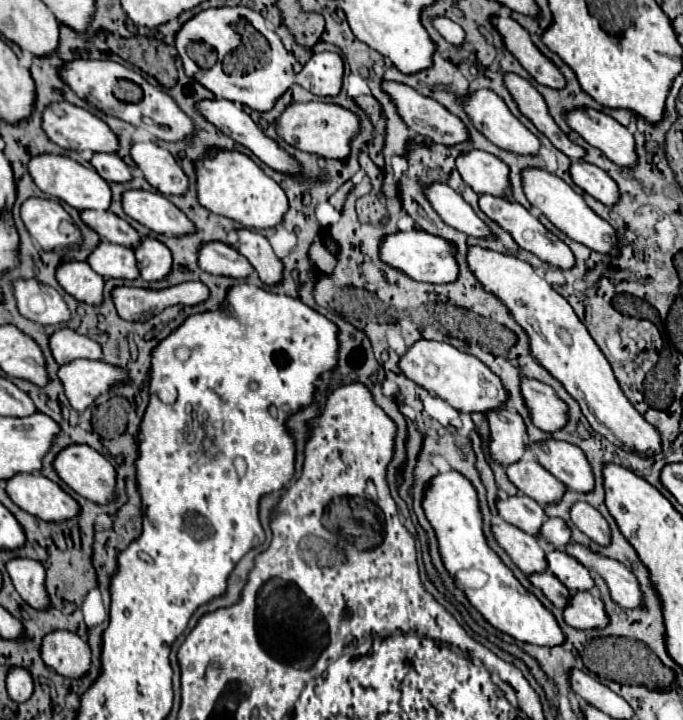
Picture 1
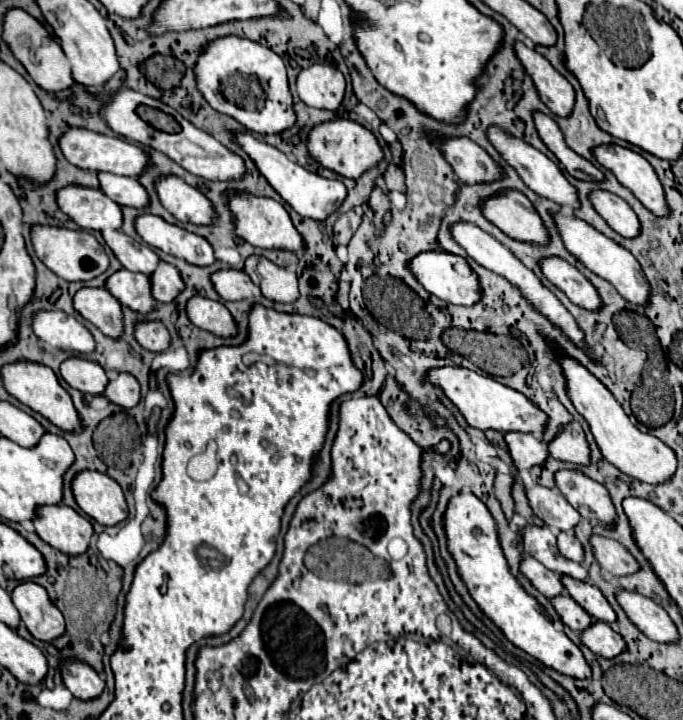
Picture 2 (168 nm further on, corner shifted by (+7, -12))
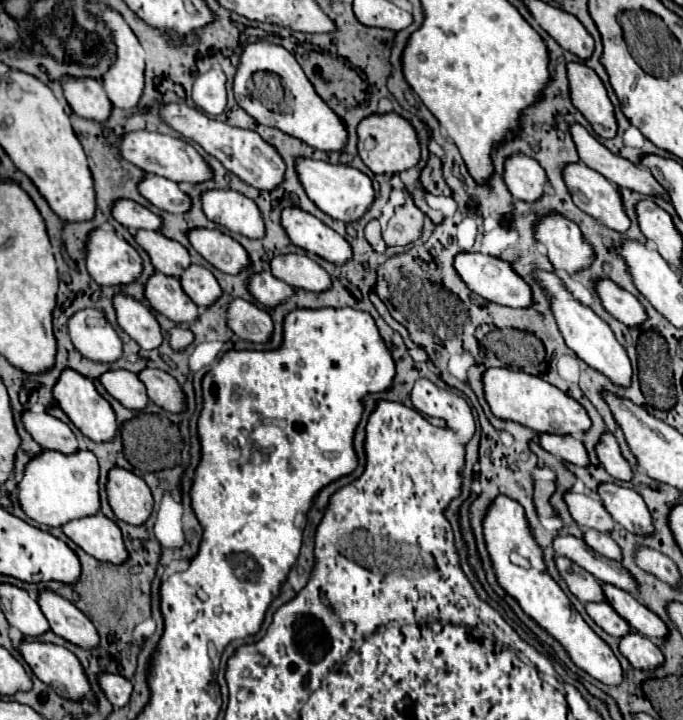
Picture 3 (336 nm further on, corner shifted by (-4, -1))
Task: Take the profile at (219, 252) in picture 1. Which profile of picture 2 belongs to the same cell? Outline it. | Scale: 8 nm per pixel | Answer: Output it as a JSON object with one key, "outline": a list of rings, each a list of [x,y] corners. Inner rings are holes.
{"outline":[[[220,270],[212,274],[212,282],[216,292],[220,294],[222,300],[244,300],[244,298],[254,298],[262,296],[260,288],[250,280],[250,276],[242,270]]]}

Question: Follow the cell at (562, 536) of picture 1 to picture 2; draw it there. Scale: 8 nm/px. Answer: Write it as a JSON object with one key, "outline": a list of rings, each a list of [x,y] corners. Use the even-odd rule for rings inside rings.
{"outline":[[[560,532],[558,536],[558,550],[562,556],[574,562],[584,562],[584,546],[578,542],[578,538],[572,532]]]}

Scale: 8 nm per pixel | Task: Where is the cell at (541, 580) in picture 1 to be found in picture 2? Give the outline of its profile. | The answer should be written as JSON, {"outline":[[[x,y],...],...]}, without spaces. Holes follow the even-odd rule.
{"outline":[[[566,592],[566,594],[560,594],[560,596],[556,596],[556,598],[552,598],[552,604],[554,604],[556,612],[560,614],[562,622],[564,622],[568,628],[576,630],[576,632],[584,632],[584,630],[586,630],[588,626],[592,626],[592,622],[594,622],[594,618],[592,618],[582,606],[578,606],[578,604],[572,600],[572,596],[568,596],[568,592]]]}

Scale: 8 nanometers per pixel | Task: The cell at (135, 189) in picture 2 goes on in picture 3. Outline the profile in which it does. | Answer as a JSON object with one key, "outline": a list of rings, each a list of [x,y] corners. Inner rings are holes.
{"outline":[[[147,175],[137,183],[137,191],[155,207],[169,213],[185,213],[191,207],[189,197],[171,179]]]}

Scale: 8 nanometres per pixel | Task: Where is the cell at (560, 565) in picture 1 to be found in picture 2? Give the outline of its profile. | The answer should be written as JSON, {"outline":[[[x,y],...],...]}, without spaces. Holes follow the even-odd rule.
{"outline":[[[562,576],[562,584],[566,586],[566,590],[570,592],[570,596],[596,620],[600,622],[616,622],[616,612],[612,610],[610,602],[604,598],[604,594],[590,582],[582,582],[582,580],[574,580],[568,576]]]}

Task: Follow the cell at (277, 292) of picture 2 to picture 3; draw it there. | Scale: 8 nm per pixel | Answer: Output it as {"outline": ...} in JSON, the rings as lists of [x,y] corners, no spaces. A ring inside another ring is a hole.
{"outline":[[[277,255],[269,263],[271,273],[289,287],[305,291],[325,291],[331,287],[331,277],[307,255]]]}

